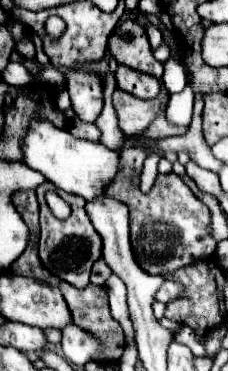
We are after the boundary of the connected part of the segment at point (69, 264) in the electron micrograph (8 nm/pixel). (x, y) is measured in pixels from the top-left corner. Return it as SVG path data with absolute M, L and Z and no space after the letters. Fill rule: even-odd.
M44 182L36 188L36 194L38 194L38 202L40 202L40 244L38 244L38 254L40 254L40 260L42 264L58 278L66 280L68 284L72 284L74 288L82 290L88 286L88 278L90 278L90 268L92 264L102 256L102 238L100 234L94 230L84 206L84 198L76 196L76 194L68 194L56 186L52 186L50 182ZM48 190L54 190L62 200L66 200L72 208L72 214L68 220L58 220L52 216L46 200L44 200L44 194Z

